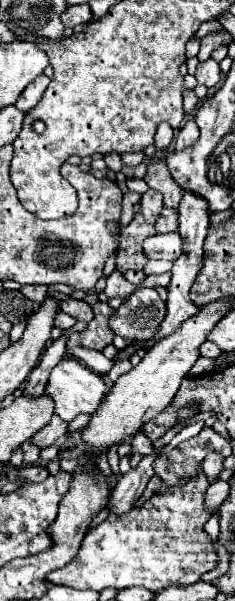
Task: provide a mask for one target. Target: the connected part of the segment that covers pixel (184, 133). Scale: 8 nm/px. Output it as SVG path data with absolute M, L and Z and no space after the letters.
M187 120L179 130L177 130L177 136L175 136L175 148L183 148L183 146L189 146L191 142L197 142L199 138L199 128L193 120Z

